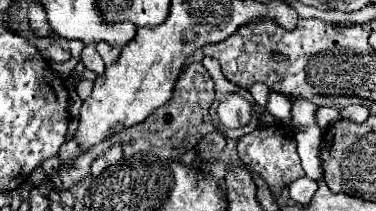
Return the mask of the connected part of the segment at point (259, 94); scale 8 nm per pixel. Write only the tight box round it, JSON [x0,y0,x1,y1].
[250,83,270,106]

